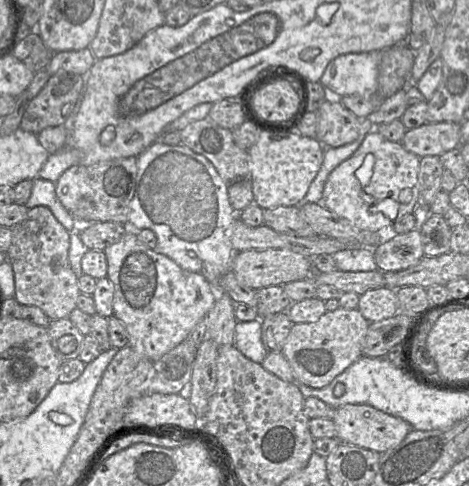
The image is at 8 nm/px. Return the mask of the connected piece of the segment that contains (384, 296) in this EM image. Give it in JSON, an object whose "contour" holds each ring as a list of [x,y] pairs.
{"contour":[[[379,287],[366,291],[359,297],[357,309],[370,323],[393,317],[399,312],[396,289]]]}

